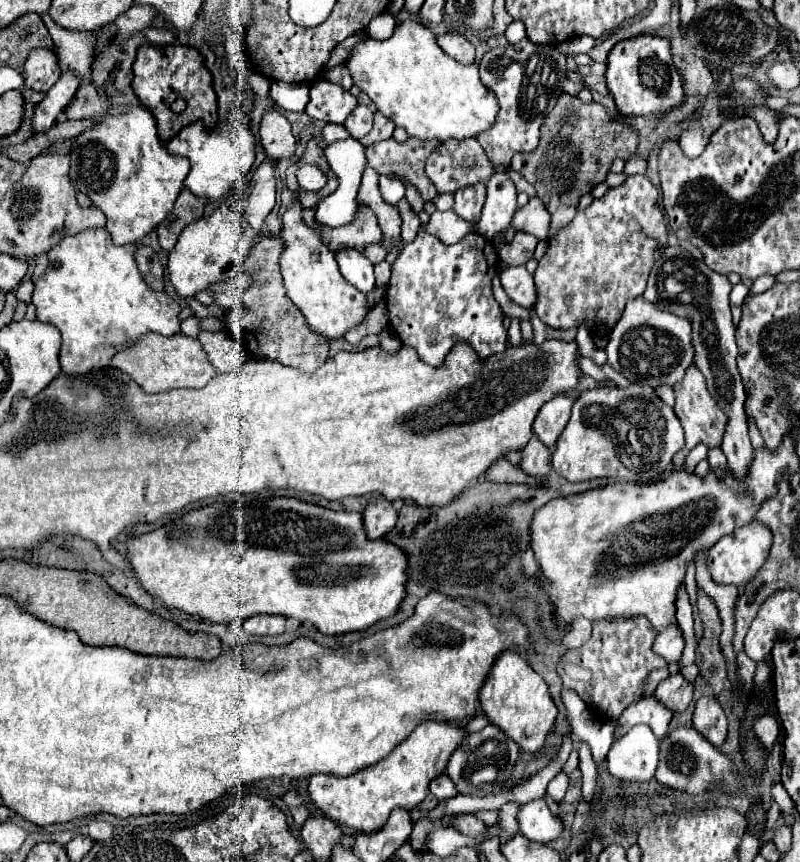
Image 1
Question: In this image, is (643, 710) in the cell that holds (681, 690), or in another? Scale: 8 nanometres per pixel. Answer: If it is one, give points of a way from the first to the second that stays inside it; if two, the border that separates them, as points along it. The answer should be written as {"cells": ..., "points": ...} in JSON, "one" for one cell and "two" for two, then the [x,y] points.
{"cells":"two","points":[[653,696],[656,697],[657,700],[660,700],[661,704],[665,705],[665,708],[668,708],[671,712],[673,712]]}

